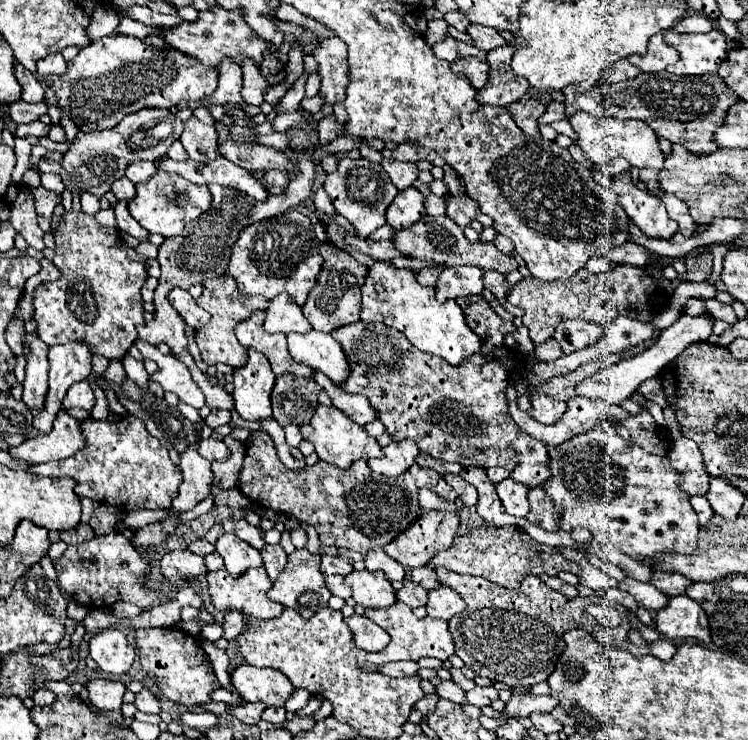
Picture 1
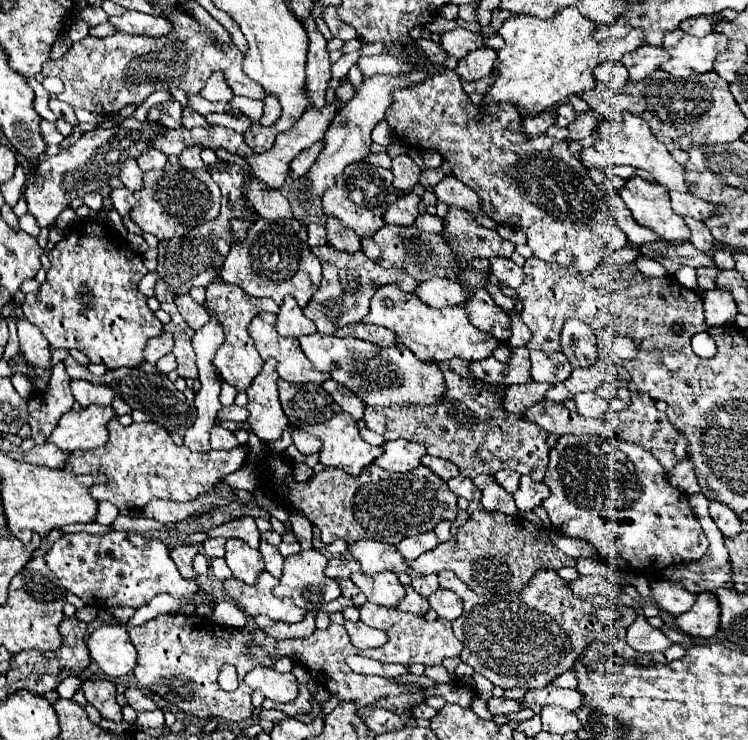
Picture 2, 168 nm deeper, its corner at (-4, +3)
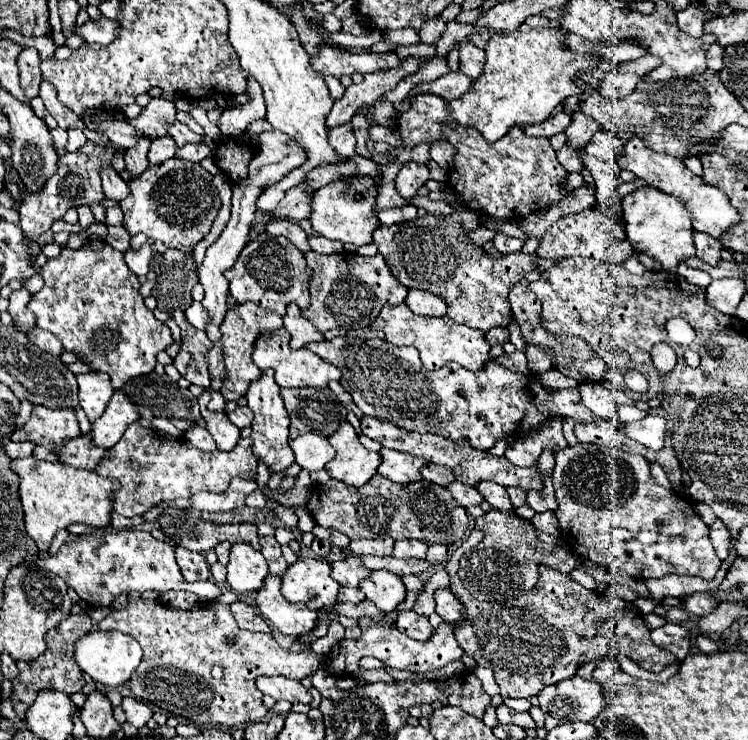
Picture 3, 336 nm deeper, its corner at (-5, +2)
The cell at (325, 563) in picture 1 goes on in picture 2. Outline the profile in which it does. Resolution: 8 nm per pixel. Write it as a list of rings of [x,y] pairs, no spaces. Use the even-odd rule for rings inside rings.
[[[331,557],[325,567],[325,575],[331,579],[349,579],[357,571],[361,571],[361,565],[347,557]]]

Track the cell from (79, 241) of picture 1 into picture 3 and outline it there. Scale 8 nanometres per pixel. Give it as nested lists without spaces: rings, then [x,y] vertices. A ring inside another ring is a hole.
[[[88,240],[78,250],[62,250],[58,260],[48,260],[42,268],[44,288],[34,294],[28,302],[28,308],[36,316],[36,326],[52,332],[64,346],[64,350],[74,352],[80,362],[88,364],[94,372],[106,372],[112,378],[112,386],[120,388],[130,378],[148,374],[156,366],[156,354],[166,350],[174,340],[170,328],[154,318],[152,310],[144,306],[140,296],[140,280],[128,268],[124,254],[114,250],[106,240]]]

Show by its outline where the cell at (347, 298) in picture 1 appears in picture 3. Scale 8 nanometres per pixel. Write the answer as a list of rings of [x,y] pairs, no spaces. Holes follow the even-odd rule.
[[[310,250],[304,258],[306,264],[314,270],[314,276],[310,282],[312,304],[308,310],[302,310],[302,314],[310,322],[314,322],[314,326],[320,332],[332,328],[340,328],[340,330],[368,328],[376,320],[376,316],[380,314],[386,302],[402,304],[408,296],[408,288],[400,286],[400,282],[392,276],[388,264],[384,262],[384,258],[380,258],[380,254],[370,258],[354,252],[326,256]]]

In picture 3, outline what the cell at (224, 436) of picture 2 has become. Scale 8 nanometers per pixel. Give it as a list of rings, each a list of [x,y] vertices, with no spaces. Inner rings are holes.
[[[205,390],[198,397],[198,404],[200,406],[200,412],[202,418],[206,420],[206,428],[208,432],[214,436],[216,444],[218,444],[218,450],[226,452],[226,450],[232,450],[240,438],[240,430],[236,426],[232,426],[232,422],[228,422],[226,414],[214,414],[214,412],[208,412],[206,403],[209,402],[211,396],[208,390]]]

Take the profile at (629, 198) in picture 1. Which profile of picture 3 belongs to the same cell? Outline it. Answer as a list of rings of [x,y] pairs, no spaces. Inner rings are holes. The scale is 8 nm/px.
[[[654,186],[638,188],[624,196],[624,222],[626,238],[634,250],[642,250],[656,258],[666,270],[674,270],[684,258],[694,256],[690,210],[684,202],[672,194],[666,194]]]

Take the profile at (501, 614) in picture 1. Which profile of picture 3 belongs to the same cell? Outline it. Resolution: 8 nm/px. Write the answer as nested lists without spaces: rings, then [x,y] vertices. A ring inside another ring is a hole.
[[[474,529],[458,550],[454,550],[452,556],[448,558],[446,572],[450,574],[448,588],[454,592],[454,596],[466,608],[466,620],[462,624],[454,626],[456,640],[464,648],[464,652],[476,660],[476,666],[486,666],[486,668],[494,670],[496,684],[500,686],[502,698],[506,698],[506,696],[510,696],[510,698],[538,696],[538,692],[544,686],[572,678],[582,664],[600,660],[600,658],[608,656],[612,650],[628,654],[630,658],[636,660],[636,664],[640,668],[650,670],[650,672],[662,672],[666,666],[676,662],[674,654],[668,654],[666,650],[656,650],[652,646],[652,642],[648,642],[648,626],[646,626],[642,614],[632,604],[628,604],[620,598],[598,596],[598,592],[576,584],[568,574],[560,574],[548,566],[540,566],[540,580],[536,582],[536,586],[532,590],[524,592],[522,596],[514,598],[512,602],[476,600],[472,594],[468,594],[468,590],[462,586],[462,582],[458,578],[458,562],[464,554],[474,550],[483,537],[480,530]]]

